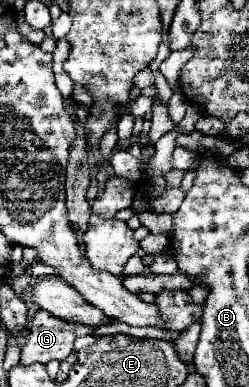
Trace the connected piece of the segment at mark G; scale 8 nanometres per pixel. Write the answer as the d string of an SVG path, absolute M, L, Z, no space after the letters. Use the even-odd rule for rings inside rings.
M36 310L24 330L22 364L48 364L50 360L66 360L74 350L78 336L94 334L92 326L68 324L44 310Z

